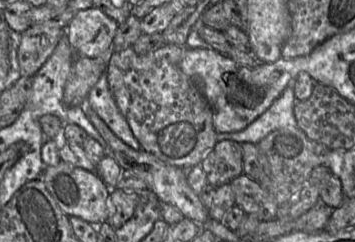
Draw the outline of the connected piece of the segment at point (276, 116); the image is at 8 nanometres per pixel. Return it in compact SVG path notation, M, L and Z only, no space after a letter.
M287 86L271 106L247 127L237 132L217 133L217 142L232 140L240 144L257 144L272 131L298 128L293 110L295 101L293 87Z

